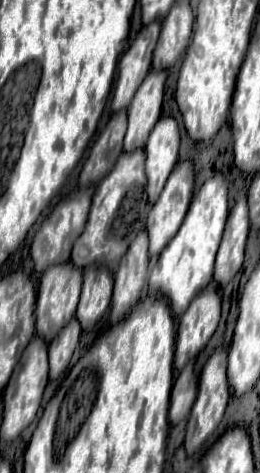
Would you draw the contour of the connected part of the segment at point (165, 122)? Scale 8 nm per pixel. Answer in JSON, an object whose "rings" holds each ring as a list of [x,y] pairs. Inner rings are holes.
{"rings":[[[162,114],[144,146],[146,178],[148,178],[146,192],[148,192],[148,200],[152,204],[158,200],[168,174],[172,172],[174,164],[178,162],[178,148],[180,148],[178,122],[172,116]]]}

